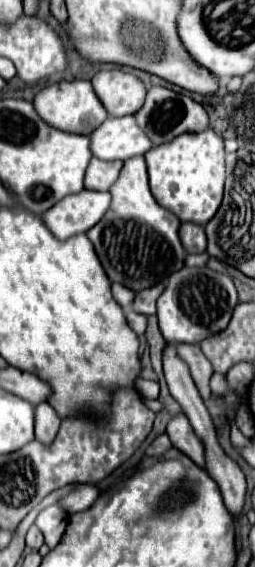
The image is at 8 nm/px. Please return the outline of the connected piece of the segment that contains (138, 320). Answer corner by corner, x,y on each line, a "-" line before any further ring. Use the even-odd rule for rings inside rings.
129,311
129,313
127,313
127,323
129,323
129,327
131,327
137,335
143,335
145,329
147,329
147,317
145,317
145,315
139,315
139,313
135,313
135,311

